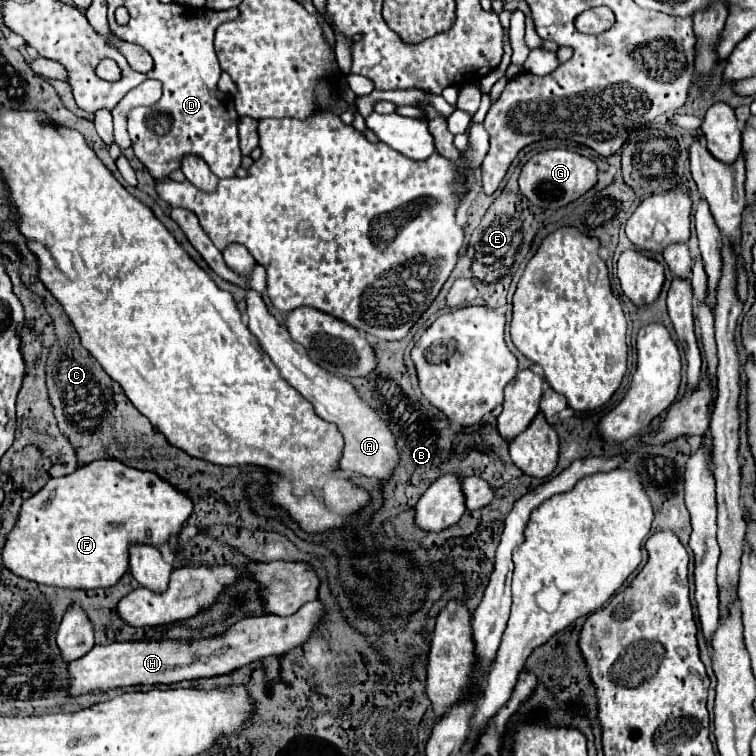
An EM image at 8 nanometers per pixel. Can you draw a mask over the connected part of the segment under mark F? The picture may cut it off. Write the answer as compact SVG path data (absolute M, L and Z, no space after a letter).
M94 460L68 476L48 480L42 490L22 504L18 524L6 540L2 560L14 574L38 584L58 588L110 588L128 572L130 548L134 544L152 544L156 548L178 544L180 530L192 508L190 496L156 476L156 472L144 472L118 460Z

